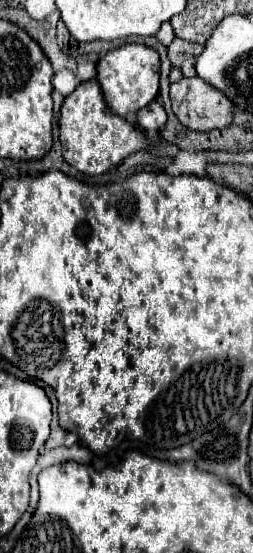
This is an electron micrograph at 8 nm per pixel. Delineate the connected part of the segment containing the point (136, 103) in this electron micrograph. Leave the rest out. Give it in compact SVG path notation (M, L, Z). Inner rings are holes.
M123 44L107 52L97 64L97 82L103 88L103 98L107 106L117 116L125 118L127 114L133 114L153 102L159 92L159 66L161 62L157 52L143 44Z

